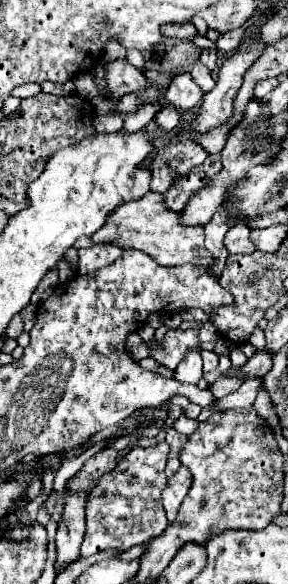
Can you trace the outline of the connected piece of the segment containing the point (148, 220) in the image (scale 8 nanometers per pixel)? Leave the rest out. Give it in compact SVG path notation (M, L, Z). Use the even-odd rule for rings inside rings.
M148 192L140 200L118 206L106 224L92 234L94 244L114 242L120 248L136 248L142 250L162 266L180 266L180 264L202 264L214 266L214 256L204 248L204 228L202 226L184 226L178 220L178 212L172 212L164 204L164 196L158 192Z

